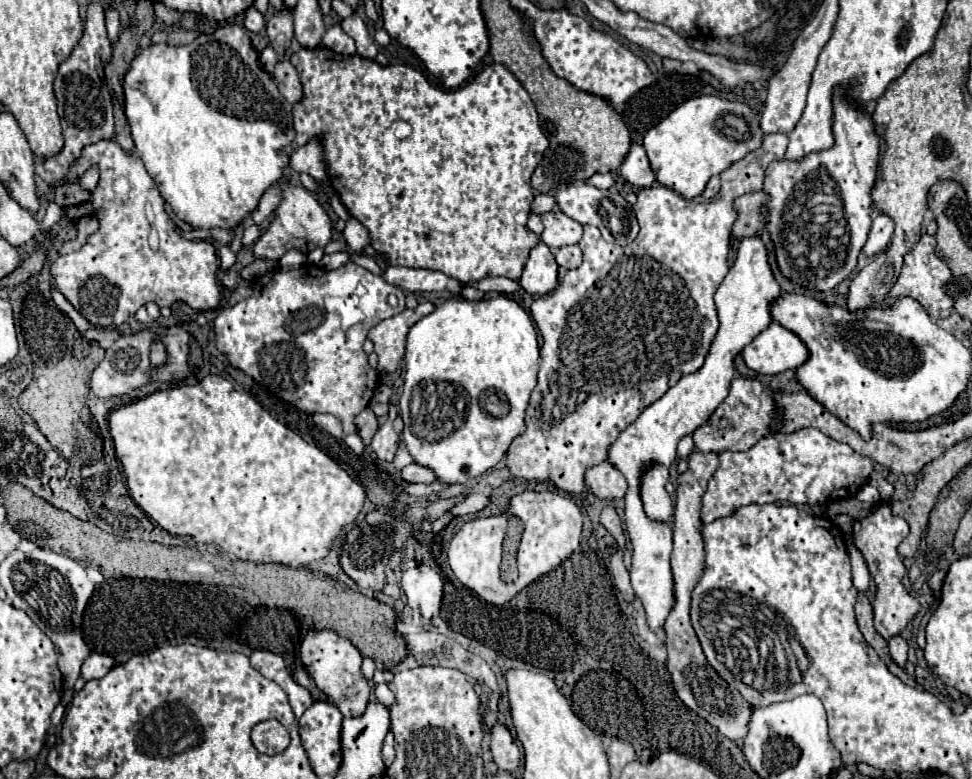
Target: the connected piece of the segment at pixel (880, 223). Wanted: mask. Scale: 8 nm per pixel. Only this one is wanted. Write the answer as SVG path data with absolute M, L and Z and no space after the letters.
M875 214L873 226L871 226L871 232L869 232L869 240L865 242L863 252L867 256L873 256L873 254L881 252L889 244L891 234L893 234L893 228L895 228L895 224L893 224L893 220L889 216Z

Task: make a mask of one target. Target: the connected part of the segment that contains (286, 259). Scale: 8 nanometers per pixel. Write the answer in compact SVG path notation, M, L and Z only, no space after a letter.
M289 250L281 260L279 260L279 268L281 270L295 270L301 268L307 262L307 256L297 252L297 250Z

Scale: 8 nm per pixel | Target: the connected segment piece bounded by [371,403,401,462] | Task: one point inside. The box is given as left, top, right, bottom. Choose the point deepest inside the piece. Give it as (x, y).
(385, 443)

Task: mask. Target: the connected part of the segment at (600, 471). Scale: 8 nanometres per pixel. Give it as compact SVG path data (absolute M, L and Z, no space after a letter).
M609 462L589 468L585 474L585 484L591 494L595 494L603 500L609 500L609 502L621 500L627 492L625 476L621 476L621 472L617 468L613 468L613 464L609 464Z

